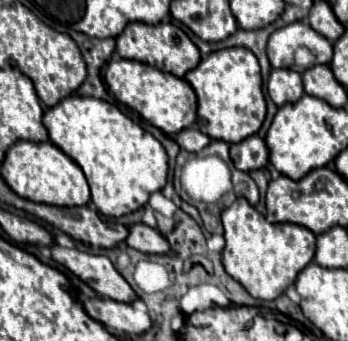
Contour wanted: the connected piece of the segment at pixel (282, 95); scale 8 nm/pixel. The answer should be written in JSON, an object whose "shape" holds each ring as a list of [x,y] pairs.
{"shape":[[[273,69],[267,83],[267,93],[277,107],[297,101],[303,95],[301,75],[291,69]]]}

